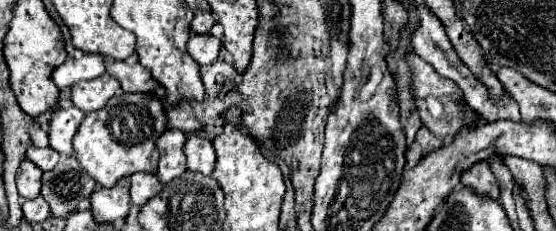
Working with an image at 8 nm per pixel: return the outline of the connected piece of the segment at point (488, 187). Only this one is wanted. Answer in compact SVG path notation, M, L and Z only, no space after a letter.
M481 161L481 163L473 165L469 171L465 171L465 173L461 175L461 183L463 183L465 187L471 187L477 195L483 195L483 197L499 199L499 195L501 195L499 185L497 185L497 179L495 179L495 175L491 173L487 161Z

